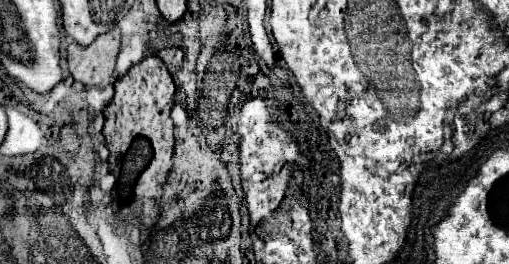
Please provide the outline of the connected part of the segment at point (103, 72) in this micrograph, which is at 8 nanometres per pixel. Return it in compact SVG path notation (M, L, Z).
M120 26L100 34L90 46L72 42L68 46L68 66L74 80L86 86L108 86L120 52Z

